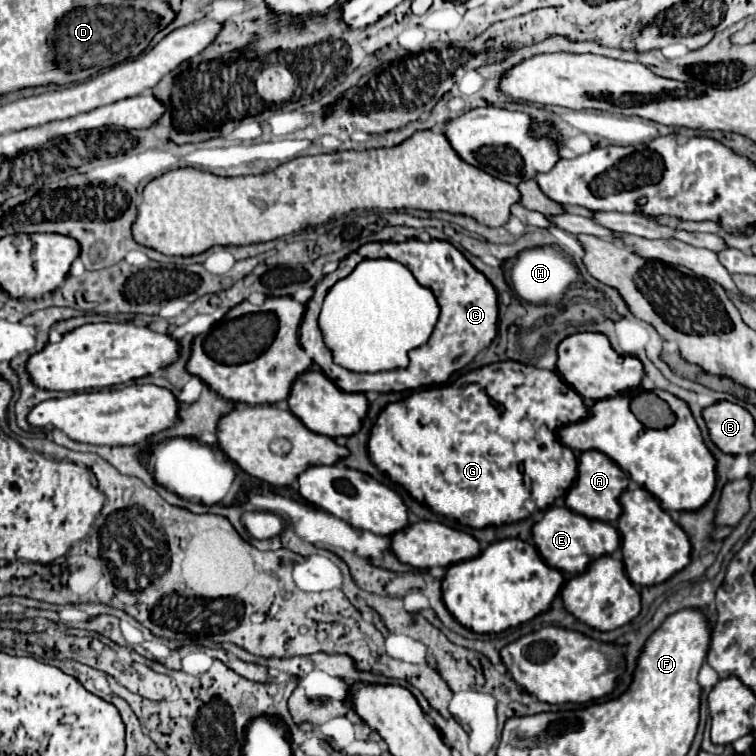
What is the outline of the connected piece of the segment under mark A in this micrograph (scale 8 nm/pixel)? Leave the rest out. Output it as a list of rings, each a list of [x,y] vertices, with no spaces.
[[[584,451],[578,457],[578,475],[570,489],[564,495],[564,503],[574,513],[580,513],[588,519],[600,519],[600,521],[616,521],[622,513],[618,497],[628,487],[628,477],[616,463],[612,463],[604,453],[598,451]]]

